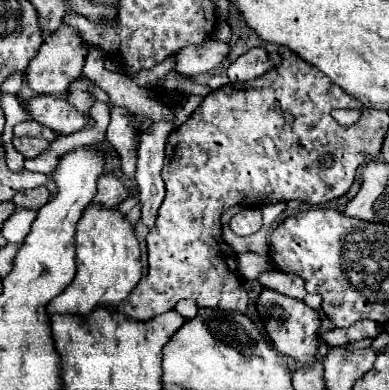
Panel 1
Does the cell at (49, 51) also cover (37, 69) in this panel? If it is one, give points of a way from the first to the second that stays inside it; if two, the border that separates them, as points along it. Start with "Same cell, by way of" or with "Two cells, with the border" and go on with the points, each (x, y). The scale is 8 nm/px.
Same cell, by way of (47, 62)

